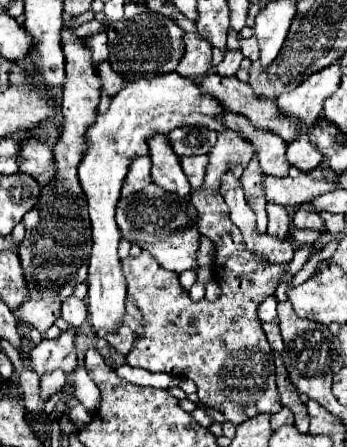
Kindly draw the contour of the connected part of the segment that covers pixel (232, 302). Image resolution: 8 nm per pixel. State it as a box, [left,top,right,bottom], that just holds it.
[122,191,288,425]

